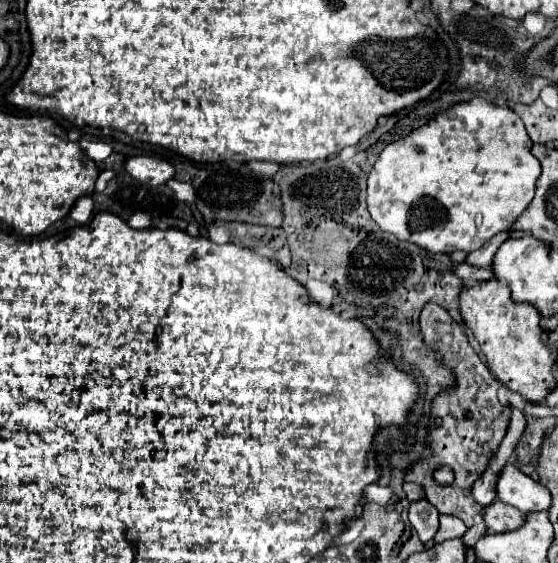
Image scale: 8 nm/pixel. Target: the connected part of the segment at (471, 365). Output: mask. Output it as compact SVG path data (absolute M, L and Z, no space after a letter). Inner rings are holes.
M427 303L421 311L421 317L419 317L419 325L421 325L421 333L423 333L423 341L429 349L437 351L437 359L443 361L445 367L449 367L453 371L453 377L455 377L455 387L447 389L447 391L441 391L433 403L431 403L431 423L427 427L427 443L431 447L431 455L429 457L423 457L419 461L415 461L411 467L405 469L405 481L413 481L413 483L419 483L423 489L425 489L425 497L431 505L437 507L439 513L449 513L449 515L455 515L459 517L467 527L473 525L473 519L475 515L479 515L483 511L483 507L479 503L473 501L471 497L471 485L475 483L475 479L479 479L483 475L483 471L487 469L489 461L493 459L495 451L499 449L503 437L507 435L507 427L509 427L509 415L511 415L511 405L501 405L499 399L497 399L497 391L499 391L499 381L495 377L491 377L489 369L485 367L485 363L479 359L479 355L475 353L475 349L471 347L469 339L467 339L467 333L465 329L461 327L461 323L457 323L441 305L435 305L435 303ZM439 467L451 467L453 469L453 483L447 483L447 485L441 485L435 481L433 473L435 469Z

